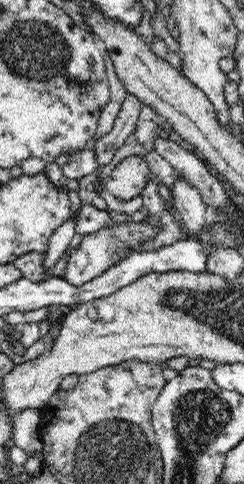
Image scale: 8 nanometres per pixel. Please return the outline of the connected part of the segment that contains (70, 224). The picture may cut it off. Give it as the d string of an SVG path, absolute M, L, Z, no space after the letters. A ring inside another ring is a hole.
M80 209L73 213L70 218L67 218L67 220L65 220L65 222L49 237L44 259L46 276L43 280L49 277L54 277L54 267L67 253L67 248L69 248L71 238L73 238L73 235L76 233L74 228L78 221L79 213Z

